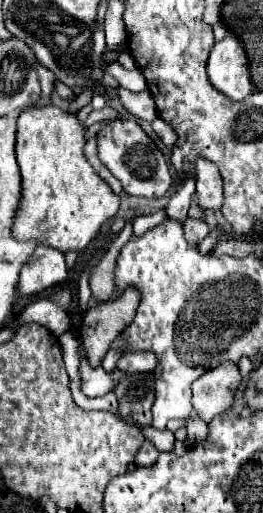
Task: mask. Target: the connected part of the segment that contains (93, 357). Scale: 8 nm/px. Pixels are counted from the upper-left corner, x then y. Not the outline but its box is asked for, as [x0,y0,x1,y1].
[81,288,141,366]

